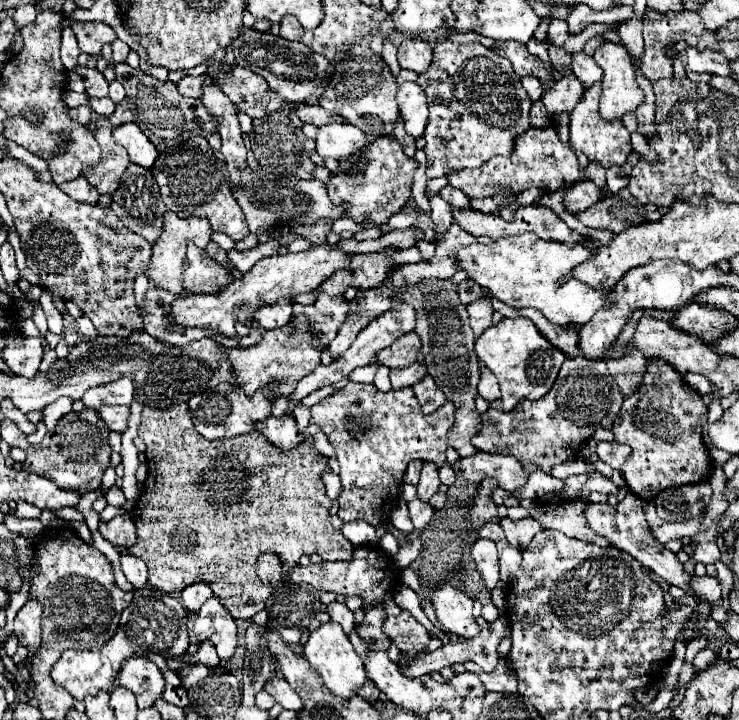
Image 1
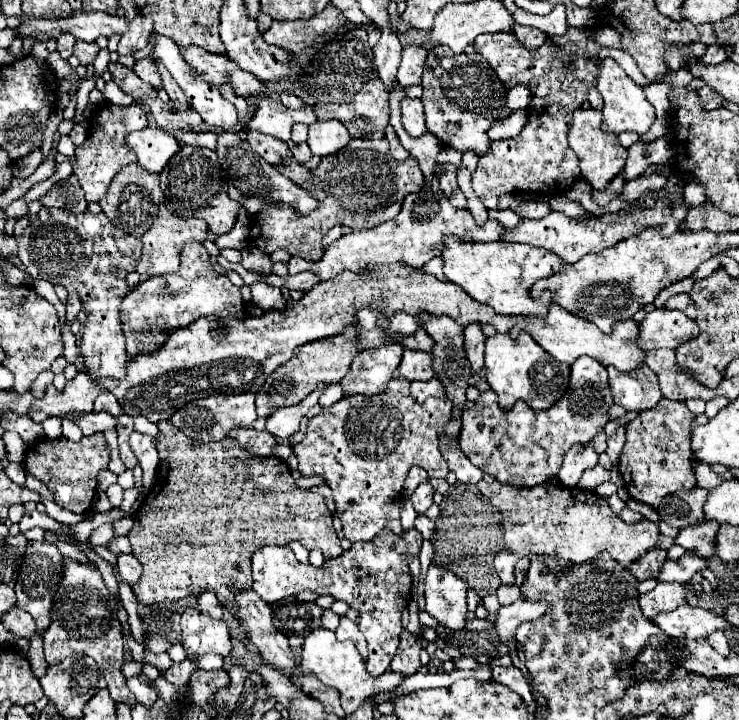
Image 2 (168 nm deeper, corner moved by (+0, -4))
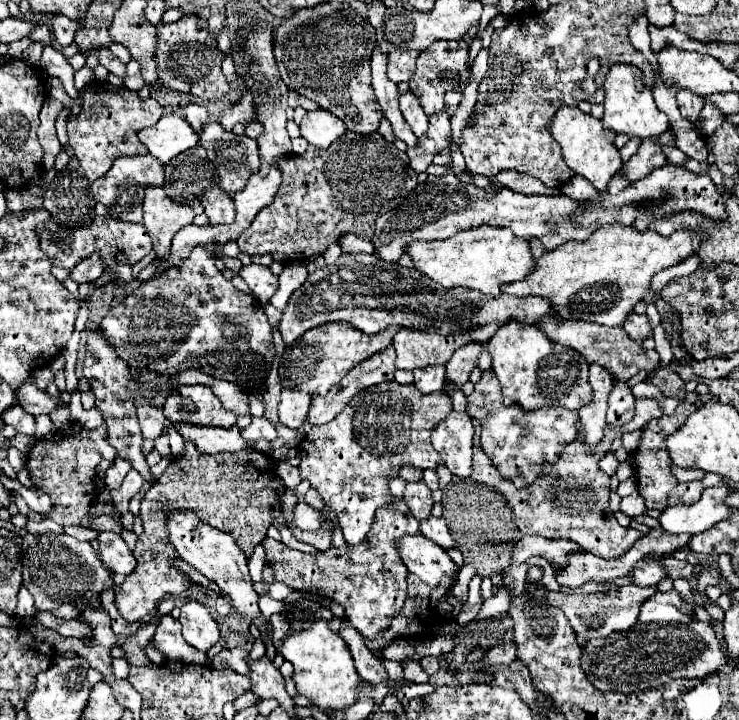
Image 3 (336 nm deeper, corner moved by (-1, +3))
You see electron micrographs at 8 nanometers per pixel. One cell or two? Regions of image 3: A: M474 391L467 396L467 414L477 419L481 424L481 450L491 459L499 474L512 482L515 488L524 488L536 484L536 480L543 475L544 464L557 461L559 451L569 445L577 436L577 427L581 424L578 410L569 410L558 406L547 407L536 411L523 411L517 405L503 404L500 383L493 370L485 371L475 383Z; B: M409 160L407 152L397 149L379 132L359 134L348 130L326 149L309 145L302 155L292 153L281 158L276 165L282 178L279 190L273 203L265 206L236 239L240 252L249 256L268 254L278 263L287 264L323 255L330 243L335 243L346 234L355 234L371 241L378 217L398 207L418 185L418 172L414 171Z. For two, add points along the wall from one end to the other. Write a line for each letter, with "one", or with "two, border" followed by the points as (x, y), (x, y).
A: one
B: one

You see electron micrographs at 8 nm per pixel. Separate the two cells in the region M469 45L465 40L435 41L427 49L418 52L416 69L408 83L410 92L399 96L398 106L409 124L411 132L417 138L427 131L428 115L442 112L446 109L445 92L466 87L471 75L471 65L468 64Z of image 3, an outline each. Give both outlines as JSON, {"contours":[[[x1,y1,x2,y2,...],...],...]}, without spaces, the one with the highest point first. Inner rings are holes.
{"contours":[[[465,40,435,41,427,49,418,52,416,69,408,83,410,92,415,95,426,114,435,114,446,109,445,92,466,87,471,75,468,64,469,45]],[[408,92,399,96,398,106,406,124,409,124,411,132,417,138,423,136,427,131,428,114,423,111,415,95]]]}

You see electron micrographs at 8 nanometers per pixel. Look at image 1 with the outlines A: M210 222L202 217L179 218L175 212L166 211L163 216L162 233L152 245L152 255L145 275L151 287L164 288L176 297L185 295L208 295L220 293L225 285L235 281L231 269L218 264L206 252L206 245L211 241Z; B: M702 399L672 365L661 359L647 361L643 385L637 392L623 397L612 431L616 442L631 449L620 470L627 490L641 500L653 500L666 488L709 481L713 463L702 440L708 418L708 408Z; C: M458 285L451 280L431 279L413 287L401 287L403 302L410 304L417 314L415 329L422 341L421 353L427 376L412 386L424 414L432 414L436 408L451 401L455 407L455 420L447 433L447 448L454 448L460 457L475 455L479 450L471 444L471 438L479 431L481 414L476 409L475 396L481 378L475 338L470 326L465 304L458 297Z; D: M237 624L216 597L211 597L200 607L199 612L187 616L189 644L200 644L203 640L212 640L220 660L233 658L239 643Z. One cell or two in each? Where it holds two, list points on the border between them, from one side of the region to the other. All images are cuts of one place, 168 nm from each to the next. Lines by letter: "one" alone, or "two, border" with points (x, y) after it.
A: two, border (205, 249), (197, 246), (191, 240), (186, 244), (182, 271), (182, 291), (185, 294)
B: one
C: two, border (427, 375), (432, 378), (447, 400)
D: one

